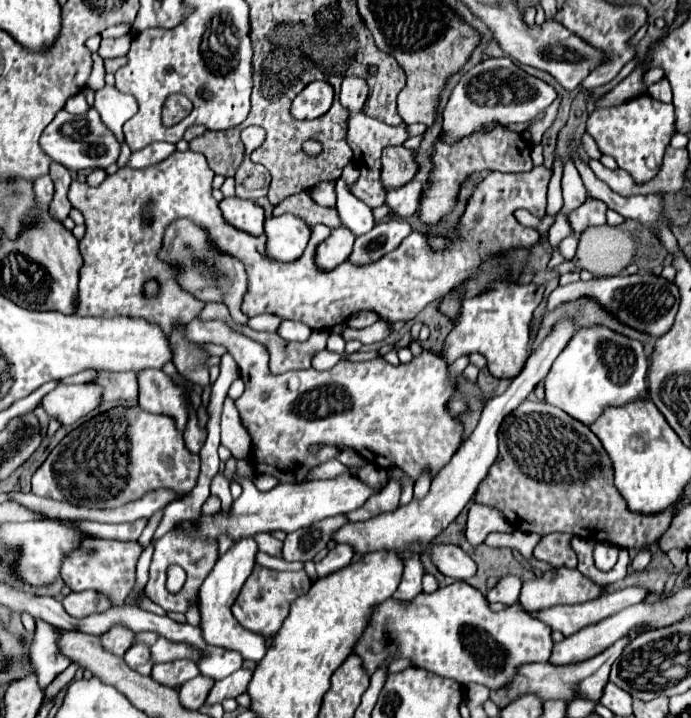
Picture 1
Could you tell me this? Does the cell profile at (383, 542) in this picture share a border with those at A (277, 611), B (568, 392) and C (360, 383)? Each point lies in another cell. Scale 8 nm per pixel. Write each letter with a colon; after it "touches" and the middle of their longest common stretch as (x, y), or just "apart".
A: apart
B: touches (557, 357)
C: touches (448, 462)

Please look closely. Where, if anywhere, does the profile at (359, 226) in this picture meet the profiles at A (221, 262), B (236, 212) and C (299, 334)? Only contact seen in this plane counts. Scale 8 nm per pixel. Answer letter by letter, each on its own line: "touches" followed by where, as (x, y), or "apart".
A: apart
B: apart
C: apart

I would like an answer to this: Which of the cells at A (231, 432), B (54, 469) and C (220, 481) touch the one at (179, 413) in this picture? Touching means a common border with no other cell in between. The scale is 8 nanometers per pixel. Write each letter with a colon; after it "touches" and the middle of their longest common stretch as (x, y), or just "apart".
A: apart
B: touches (163, 414)
C: apart

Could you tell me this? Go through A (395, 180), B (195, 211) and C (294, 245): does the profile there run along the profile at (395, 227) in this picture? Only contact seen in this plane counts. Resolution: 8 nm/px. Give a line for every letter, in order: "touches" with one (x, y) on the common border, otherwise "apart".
A: apart
B: touches (383, 255)
C: apart

